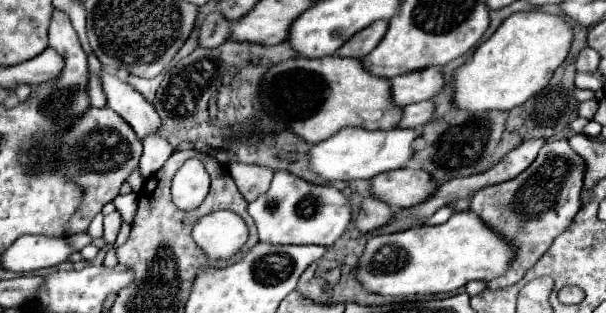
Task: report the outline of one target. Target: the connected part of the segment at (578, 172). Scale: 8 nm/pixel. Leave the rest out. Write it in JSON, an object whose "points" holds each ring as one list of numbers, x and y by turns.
{"points":[[566,139,546,141,534,163,518,177,484,187,472,197,472,207,484,223,498,229,510,243,518,245,518,257,510,271,494,281,488,281,490,289,504,289,516,285,524,273,550,249,552,241,562,235,580,209,580,191,584,183,584,159,574,153]]}

